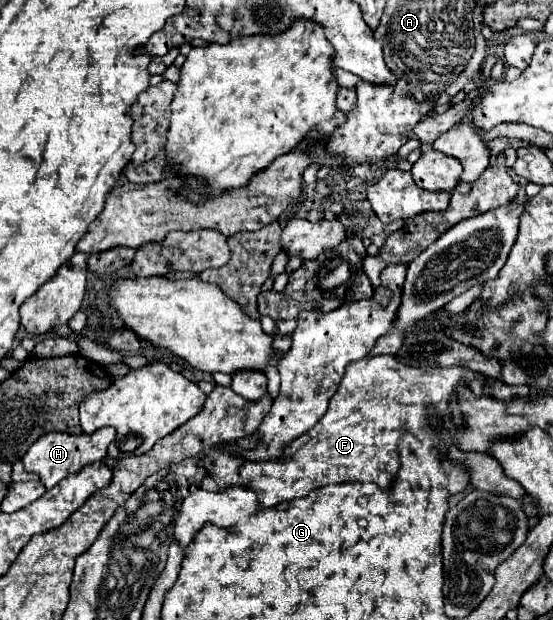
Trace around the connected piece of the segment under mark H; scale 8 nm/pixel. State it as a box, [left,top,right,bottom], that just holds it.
[22,428,116,488]

